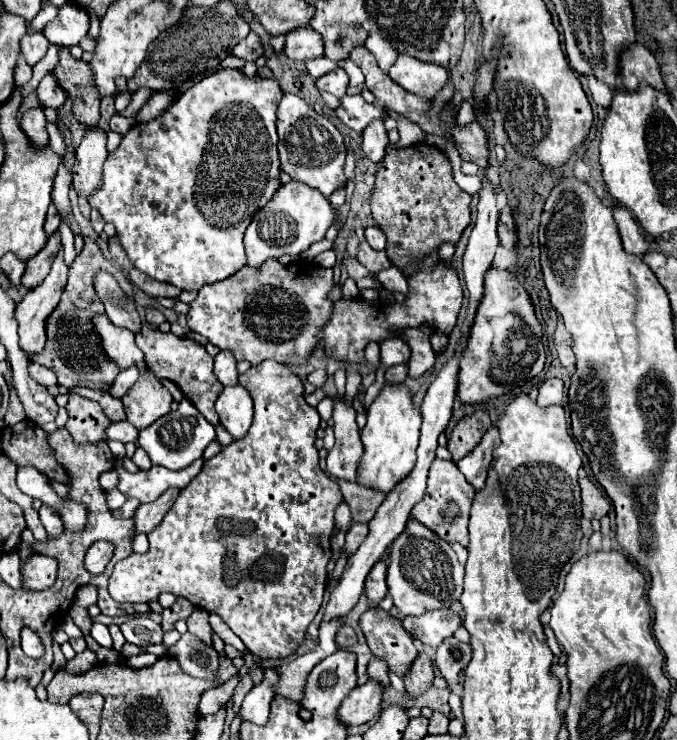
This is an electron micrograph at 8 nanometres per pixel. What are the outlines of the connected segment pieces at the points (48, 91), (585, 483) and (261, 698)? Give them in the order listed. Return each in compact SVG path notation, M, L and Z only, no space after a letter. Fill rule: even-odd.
M48 73L38 85L38 99L40 99L42 107L58 109L68 99L68 93L64 93L64 89L60 89L60 83L56 81L54 73Z
M588 477L580 479L582 489L582 515L586 519L602 519L610 509L610 499L602 489L598 489Z
M264 669L264 679L256 685L242 703L242 719L252 723L266 723L270 715L270 703L274 699L274 689L280 681L280 673L276 669Z

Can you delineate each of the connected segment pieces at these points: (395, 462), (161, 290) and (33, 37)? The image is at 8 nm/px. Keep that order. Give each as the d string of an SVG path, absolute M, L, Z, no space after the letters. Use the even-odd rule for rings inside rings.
M384 381L380 393L376 395L376 399L368 409L368 423L362 429L362 443L366 451L360 461L358 483L390 493L390 489L398 481L402 481L416 463L420 425L422 425L422 411L420 407L414 405L414 395L410 393L410 389L404 383Z
M130 269L128 279L132 281L132 285L136 285L140 291L144 291L150 297L170 297L170 299L176 299L180 295L180 289L174 289L172 285L160 283L156 279L148 279L148 275L144 275L140 271L134 271L134 269Z
M26 33L24 39L20 41L22 55L24 55L26 63L28 63L30 67L36 65L36 63L44 57L48 45L50 45L50 43L48 43L48 39L46 39L42 33Z

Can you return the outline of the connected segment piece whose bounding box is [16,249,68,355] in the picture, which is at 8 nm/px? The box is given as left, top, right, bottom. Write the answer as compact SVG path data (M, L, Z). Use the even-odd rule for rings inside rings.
M60 249L44 283L28 291L26 297L16 305L20 347L26 353L32 355L36 351L42 351L46 341L44 333L46 317L58 305L60 295L66 287L66 279L68 279L68 265L64 263L64 249Z

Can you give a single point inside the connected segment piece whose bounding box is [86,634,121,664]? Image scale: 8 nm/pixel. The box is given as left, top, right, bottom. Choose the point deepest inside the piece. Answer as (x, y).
(108, 656)

